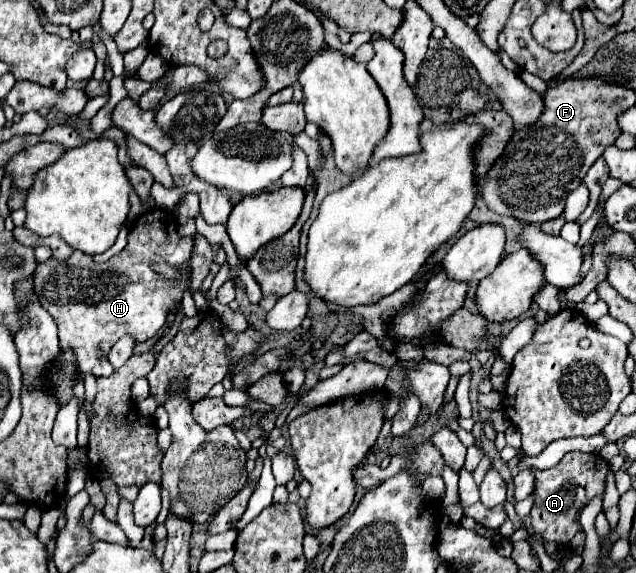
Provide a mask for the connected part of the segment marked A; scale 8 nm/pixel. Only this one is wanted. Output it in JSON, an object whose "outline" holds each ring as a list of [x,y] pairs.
{"outline":[[[566,453],[564,459],[550,469],[532,469],[536,477],[536,487],[534,487],[534,505],[530,511],[530,525],[534,533],[538,533],[544,543],[568,543],[578,531],[580,523],[574,519],[576,517],[576,507],[586,505],[594,495],[602,493],[606,487],[606,473],[608,473],[608,463],[594,453]]]}

